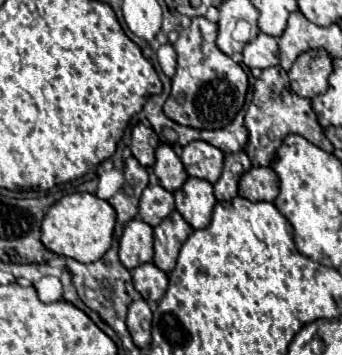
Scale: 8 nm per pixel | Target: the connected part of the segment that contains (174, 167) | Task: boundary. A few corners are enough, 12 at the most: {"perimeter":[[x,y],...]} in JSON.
{"perimeter":[[166,143],[156,149],[154,173],[166,191],[176,191],[188,173]]}

